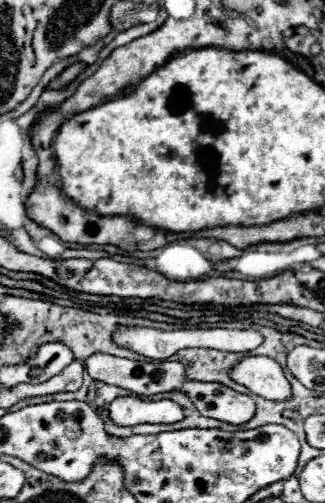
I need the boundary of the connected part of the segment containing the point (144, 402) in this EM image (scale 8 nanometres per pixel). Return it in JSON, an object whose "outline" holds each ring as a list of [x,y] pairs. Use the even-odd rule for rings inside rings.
{"outline":[[[136,395],[118,397],[110,403],[110,419],[116,425],[138,425],[138,423],[176,423],[184,419],[182,407],[174,401],[140,399]]]}

